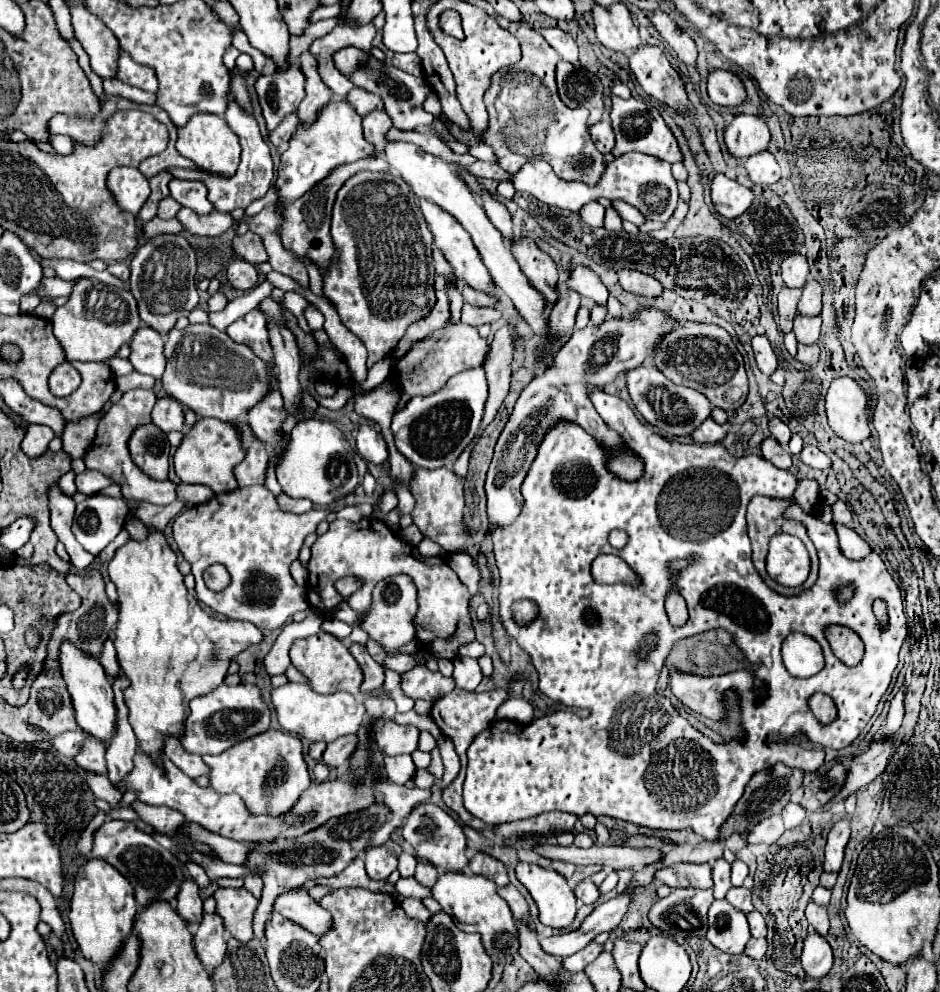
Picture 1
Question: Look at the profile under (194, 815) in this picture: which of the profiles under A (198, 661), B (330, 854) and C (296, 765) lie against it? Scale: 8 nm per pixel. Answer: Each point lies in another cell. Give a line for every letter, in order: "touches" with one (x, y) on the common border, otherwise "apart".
A: touches (152, 759)
B: touches (315, 828)
C: touches (258, 813)

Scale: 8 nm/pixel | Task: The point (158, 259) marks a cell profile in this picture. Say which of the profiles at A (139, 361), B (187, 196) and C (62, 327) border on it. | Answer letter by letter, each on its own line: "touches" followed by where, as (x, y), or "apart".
A: touches (152, 328)
B: apart
C: touches (136, 302)

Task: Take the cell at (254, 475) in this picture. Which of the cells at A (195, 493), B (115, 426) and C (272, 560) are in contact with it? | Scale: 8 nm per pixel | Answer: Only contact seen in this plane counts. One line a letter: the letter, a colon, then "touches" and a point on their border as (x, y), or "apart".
A: apart
B: apart
C: touches (251, 485)

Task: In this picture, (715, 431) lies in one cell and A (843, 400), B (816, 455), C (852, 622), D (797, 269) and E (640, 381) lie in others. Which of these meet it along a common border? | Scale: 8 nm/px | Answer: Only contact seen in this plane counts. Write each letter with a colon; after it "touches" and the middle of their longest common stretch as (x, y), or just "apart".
A: apart
B: apart
C: touches (708, 443)
D: apart
E: touches (701, 424)

